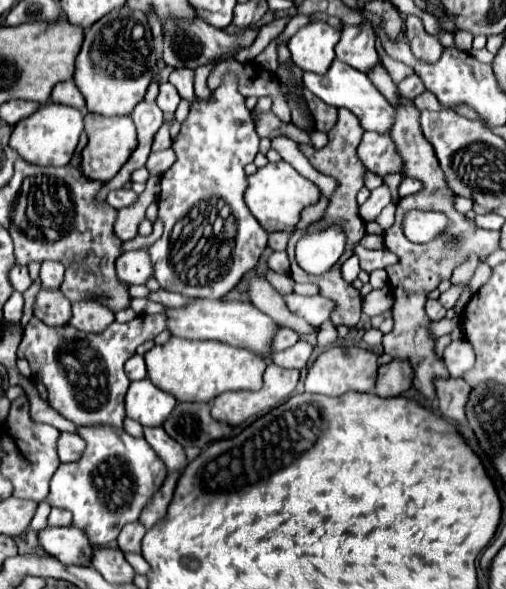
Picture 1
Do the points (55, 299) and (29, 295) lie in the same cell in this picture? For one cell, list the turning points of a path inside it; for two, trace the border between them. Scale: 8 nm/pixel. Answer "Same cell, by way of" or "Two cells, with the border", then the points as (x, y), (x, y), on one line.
Two cells, with the border (34, 317), (35, 314), (33, 314), (33, 306), (35, 306), (35, 298), (37, 298), (39, 290), (42, 289)

